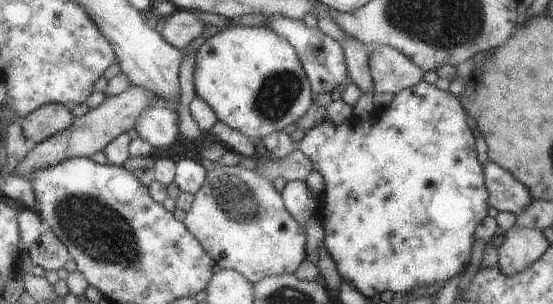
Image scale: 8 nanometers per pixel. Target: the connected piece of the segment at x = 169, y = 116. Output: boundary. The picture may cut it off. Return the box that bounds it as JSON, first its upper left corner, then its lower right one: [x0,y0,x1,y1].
[135,105,181,150]

